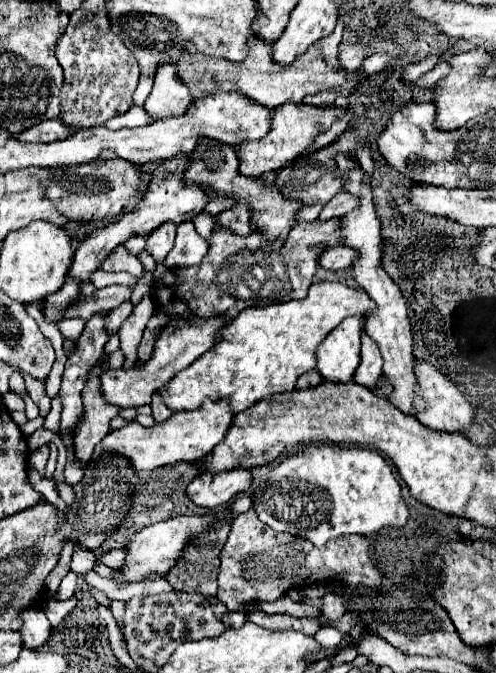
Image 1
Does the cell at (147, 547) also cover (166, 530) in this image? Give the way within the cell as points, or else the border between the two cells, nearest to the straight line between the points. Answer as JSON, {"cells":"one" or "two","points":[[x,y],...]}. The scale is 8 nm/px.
{"cells":"one","points":[[156,539]]}

